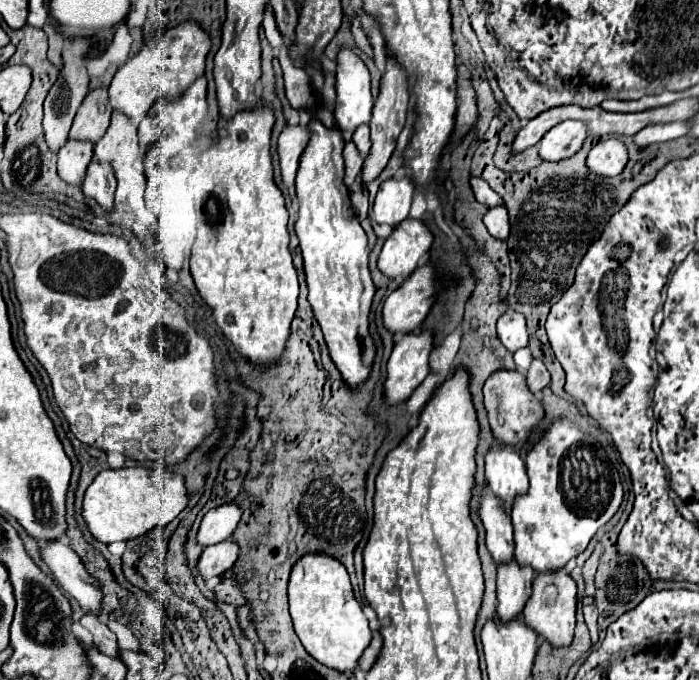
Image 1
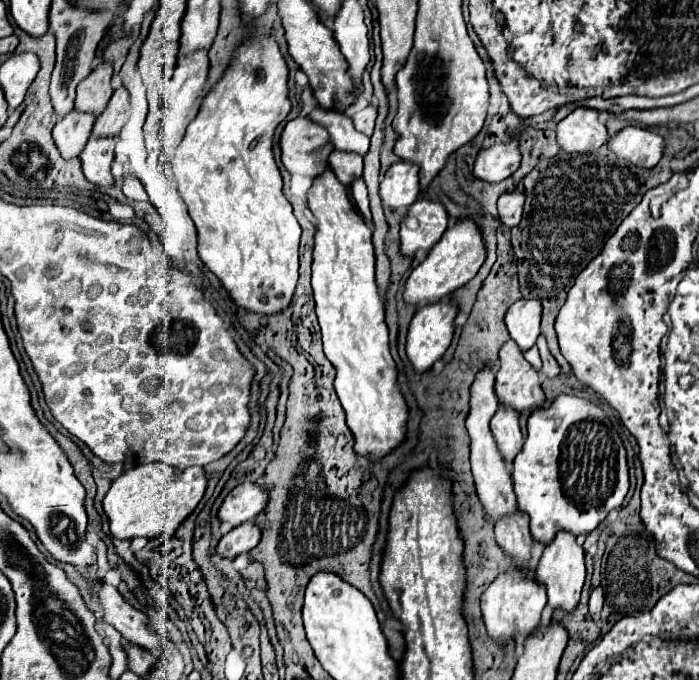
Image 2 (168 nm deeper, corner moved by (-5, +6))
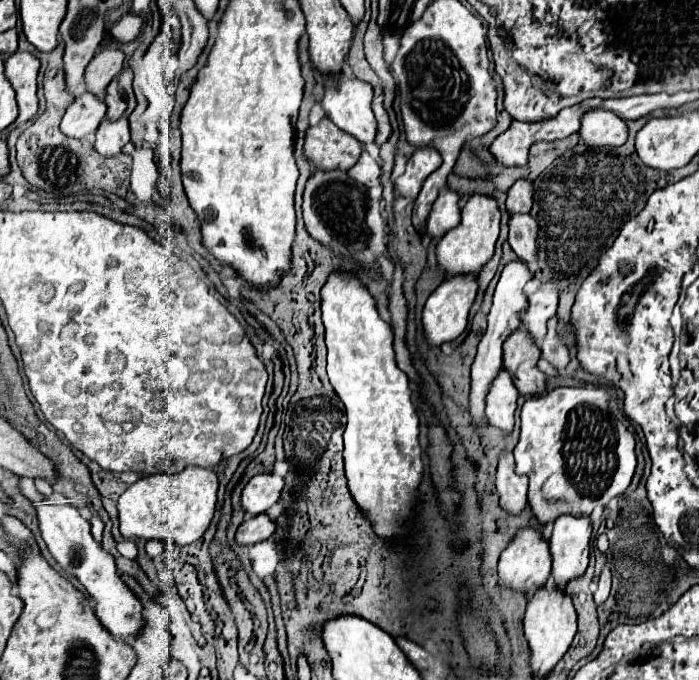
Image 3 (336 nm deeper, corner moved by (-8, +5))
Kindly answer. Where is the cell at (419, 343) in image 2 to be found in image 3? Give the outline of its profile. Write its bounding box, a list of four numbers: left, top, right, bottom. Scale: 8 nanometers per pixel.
[422,278,478,348]

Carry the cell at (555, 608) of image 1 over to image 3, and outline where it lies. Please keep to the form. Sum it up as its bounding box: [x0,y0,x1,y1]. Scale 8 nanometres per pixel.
[548,516,592,588]

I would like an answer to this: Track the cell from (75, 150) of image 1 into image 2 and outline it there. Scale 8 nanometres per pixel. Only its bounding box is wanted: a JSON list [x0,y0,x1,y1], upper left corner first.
[53,111,95,159]

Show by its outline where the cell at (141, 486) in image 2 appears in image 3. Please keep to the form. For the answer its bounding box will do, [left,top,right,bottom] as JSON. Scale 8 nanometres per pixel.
[118,466,218,546]

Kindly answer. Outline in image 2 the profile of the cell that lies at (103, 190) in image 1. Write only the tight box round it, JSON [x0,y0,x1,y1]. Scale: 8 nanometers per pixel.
[81,137,117,187]

